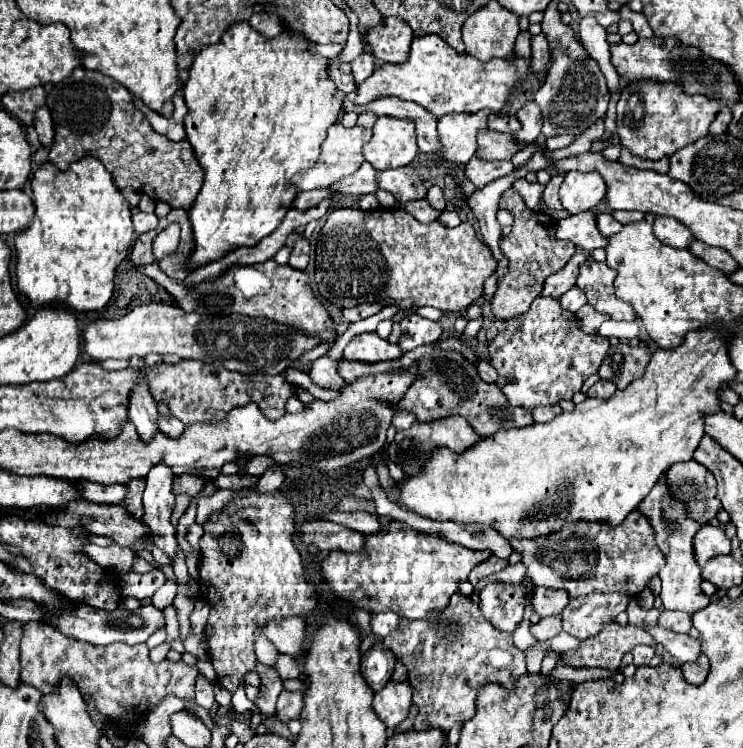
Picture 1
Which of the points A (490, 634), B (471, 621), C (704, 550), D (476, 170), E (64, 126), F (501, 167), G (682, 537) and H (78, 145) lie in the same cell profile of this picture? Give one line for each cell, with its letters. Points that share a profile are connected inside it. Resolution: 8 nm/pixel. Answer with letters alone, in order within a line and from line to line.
A B
C
D F
E H
G

